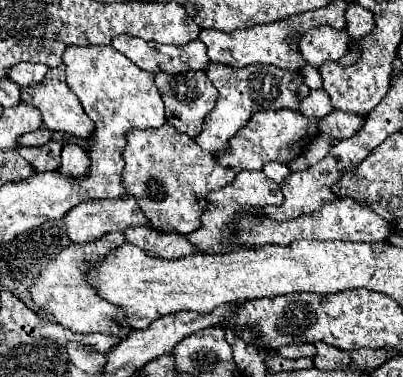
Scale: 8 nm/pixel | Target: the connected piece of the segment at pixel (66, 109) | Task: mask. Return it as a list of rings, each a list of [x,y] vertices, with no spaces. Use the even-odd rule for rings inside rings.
[[[61,64],[57,68],[49,68],[43,82],[39,82],[37,86],[21,88],[21,100],[29,102],[41,110],[43,124],[49,130],[65,130],[65,132],[69,132],[73,136],[81,136],[81,138],[89,138],[93,132],[93,122],[89,122],[87,114],[83,112],[81,104],[77,102],[77,96],[65,86],[65,64]]]

